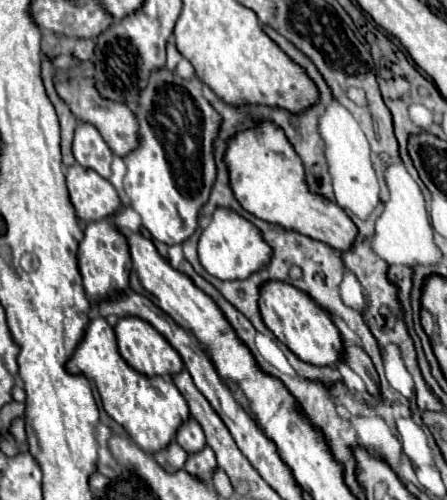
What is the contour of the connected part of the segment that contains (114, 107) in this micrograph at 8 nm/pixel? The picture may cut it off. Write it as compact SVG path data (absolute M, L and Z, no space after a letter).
M60 71L56 75L56 91L70 105L70 109L76 113L76 117L80 117L82 121L92 123L100 131L100 135L104 137L104 141L108 143L108 147L112 149L112 153L116 153L118 157L126 157L126 153L134 151L138 147L138 141L140 141L136 113L128 105L124 105L124 103L114 103L114 101L102 99L98 95L98 91L94 89L94 81L92 79L84 79L84 81L72 79L68 83L66 81L68 75L70 73L64 73L64 71Z

